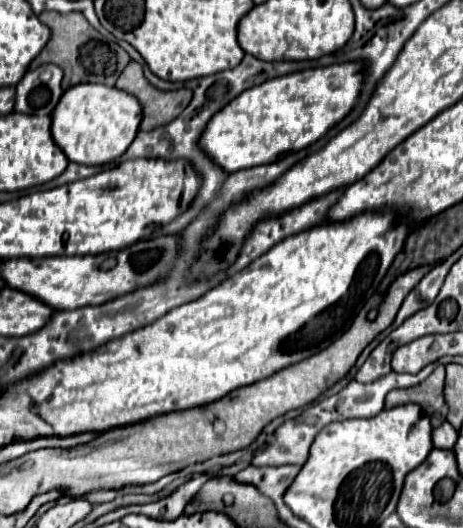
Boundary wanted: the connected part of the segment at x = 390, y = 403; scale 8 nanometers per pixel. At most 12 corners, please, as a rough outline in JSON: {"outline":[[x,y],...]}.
{"outline":[[444,366],[418,386],[388,392],[384,406],[414,402],[432,428],[446,422]]}

